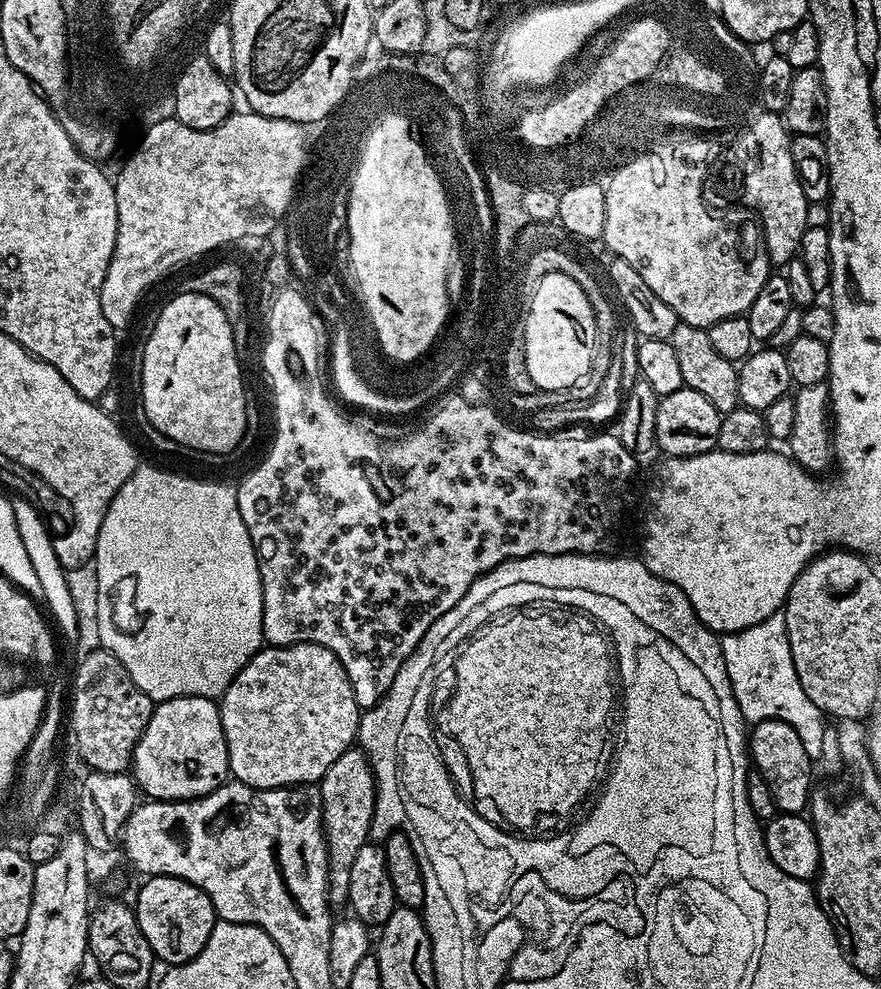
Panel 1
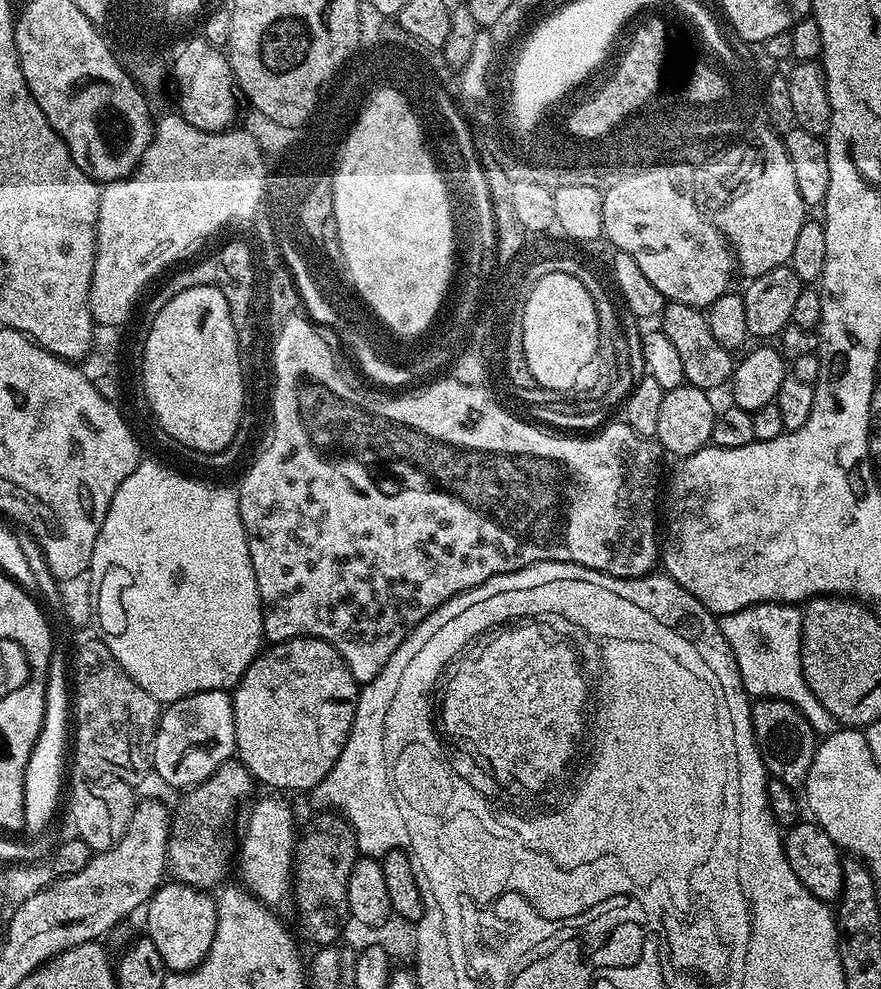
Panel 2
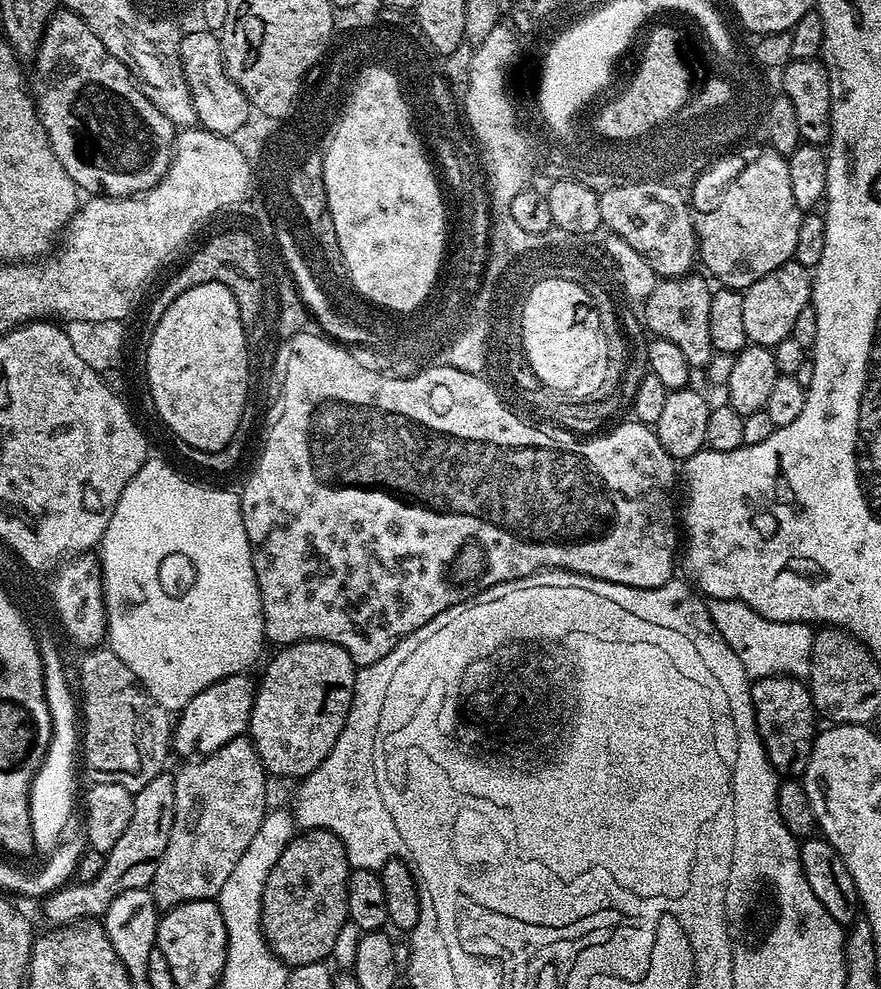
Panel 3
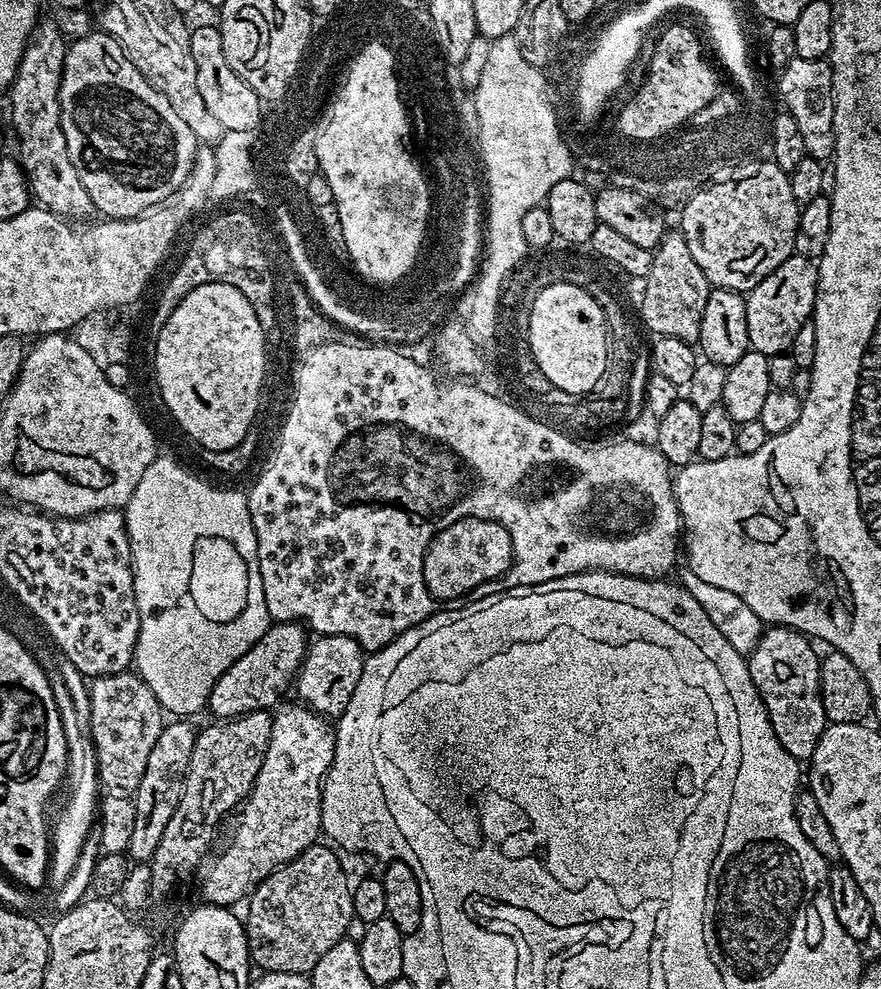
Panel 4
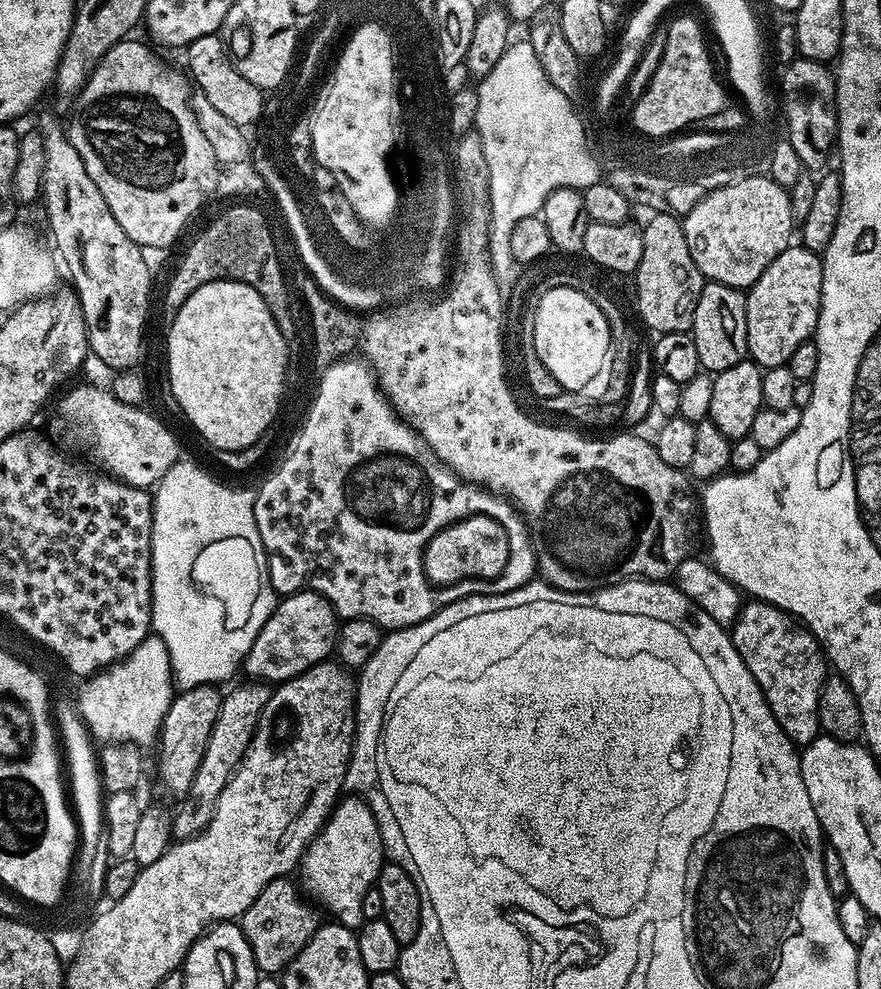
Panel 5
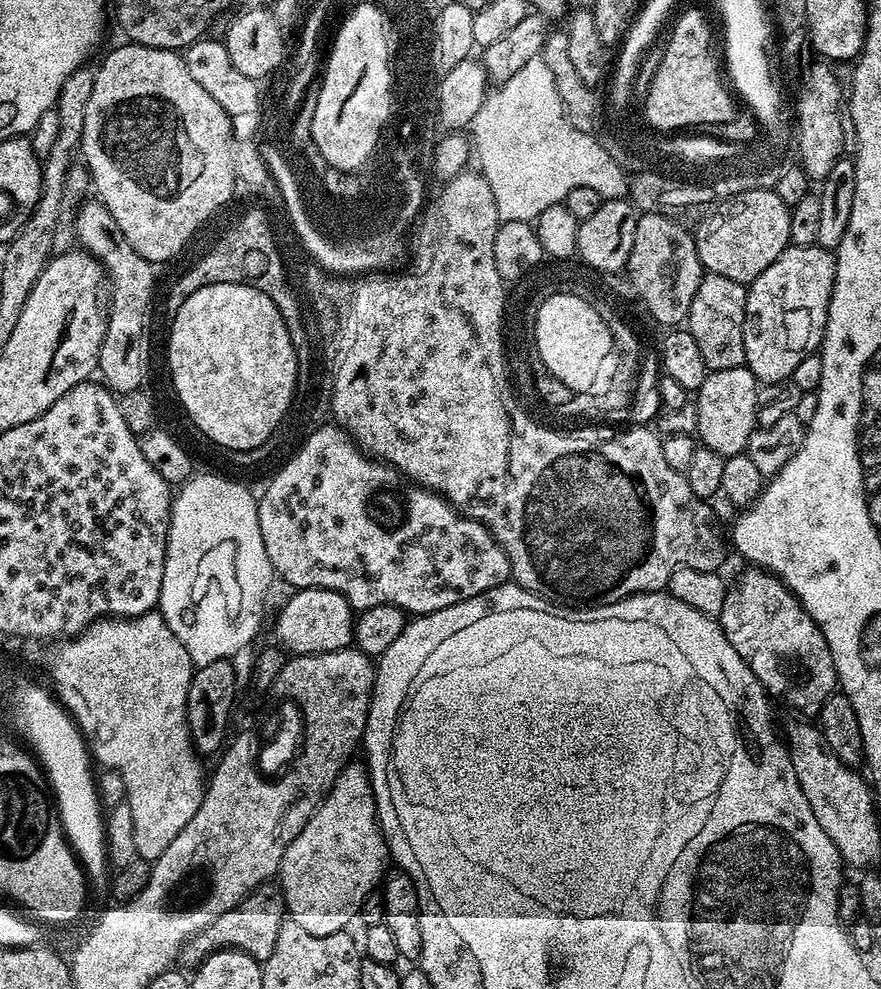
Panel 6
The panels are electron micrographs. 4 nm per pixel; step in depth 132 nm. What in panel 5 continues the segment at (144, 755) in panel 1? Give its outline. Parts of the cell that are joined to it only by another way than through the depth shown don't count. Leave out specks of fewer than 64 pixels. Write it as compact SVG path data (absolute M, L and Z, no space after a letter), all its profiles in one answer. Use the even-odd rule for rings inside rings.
M296 592L292 596L283 597L273 608L270 618L262 626L258 638L254 638L254 646L246 654L242 668L248 671L256 682L283 682L293 680L298 674L310 670L315 664L323 664L333 655L336 647L338 617L332 608L332 603L317 592Z

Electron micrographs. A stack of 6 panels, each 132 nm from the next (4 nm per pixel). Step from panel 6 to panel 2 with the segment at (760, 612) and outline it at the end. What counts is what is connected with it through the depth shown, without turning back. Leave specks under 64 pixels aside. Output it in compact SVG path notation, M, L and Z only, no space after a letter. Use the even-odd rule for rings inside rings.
M760 698L752 704L752 733L769 777L799 789L808 776L818 743L808 719L790 702Z

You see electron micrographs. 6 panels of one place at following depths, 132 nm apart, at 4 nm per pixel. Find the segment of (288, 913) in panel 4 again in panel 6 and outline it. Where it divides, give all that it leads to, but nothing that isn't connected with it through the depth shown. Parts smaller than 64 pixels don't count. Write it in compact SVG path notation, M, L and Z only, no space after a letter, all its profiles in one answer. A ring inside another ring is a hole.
M265 882L258 885L247 898L238 906L226 910L206 930L194 934L184 943L184 949L179 954L178 960L182 965L192 964L199 966L206 957L215 952L222 952L225 948L233 947L238 952L250 954L250 958L261 962L268 960L274 950L274 942L278 942L278 932L286 919L284 907L284 894L280 891L280 885L276 882Z

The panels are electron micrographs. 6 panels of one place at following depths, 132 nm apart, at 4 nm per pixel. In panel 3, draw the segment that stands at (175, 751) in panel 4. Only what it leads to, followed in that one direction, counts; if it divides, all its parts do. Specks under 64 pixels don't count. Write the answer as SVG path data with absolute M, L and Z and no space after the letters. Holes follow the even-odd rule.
M163 772L133 795L130 824L126 833L118 838L114 849L105 855L105 864L98 877L84 884L69 883L43 899L42 916L52 923L49 925L67 926L103 917L116 896L126 890L142 889L151 885L154 871L157 870L157 860L165 852L170 830L173 829L173 816L176 813L174 784L173 775Z

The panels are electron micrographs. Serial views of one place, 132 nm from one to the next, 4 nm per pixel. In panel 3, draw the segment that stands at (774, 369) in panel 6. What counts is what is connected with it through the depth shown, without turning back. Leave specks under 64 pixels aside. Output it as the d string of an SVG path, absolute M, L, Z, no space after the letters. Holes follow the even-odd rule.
M795 262L778 266L770 274L758 278L745 292L742 302L742 319L746 334L753 344L773 349L778 342L791 336L794 321L803 308L809 307L812 299L812 276L809 269Z

